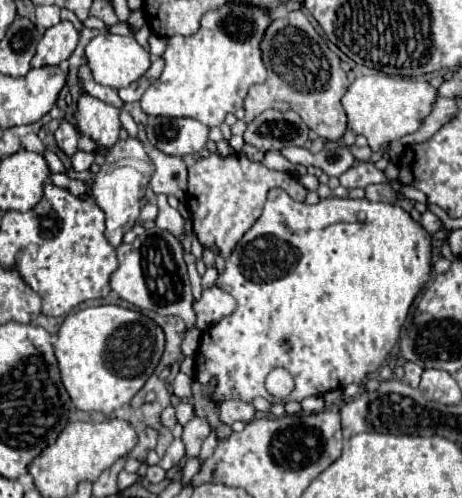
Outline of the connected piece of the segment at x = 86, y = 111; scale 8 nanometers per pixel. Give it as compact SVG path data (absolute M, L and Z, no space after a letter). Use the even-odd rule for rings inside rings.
M83 93L77 101L77 113L75 113L79 133L91 137L95 143L109 149L119 139L121 129L119 113L121 111L117 107L103 103L91 97L89 93Z

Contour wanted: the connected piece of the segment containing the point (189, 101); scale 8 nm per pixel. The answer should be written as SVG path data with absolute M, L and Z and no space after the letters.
M225 3L221 11L203 15L197 33L189 37L173 35L163 53L165 69L161 77L141 97L143 111L163 117L193 117L207 127L221 125L227 113L243 107L249 87L267 79L259 45L269 23L271 15L261 7Z

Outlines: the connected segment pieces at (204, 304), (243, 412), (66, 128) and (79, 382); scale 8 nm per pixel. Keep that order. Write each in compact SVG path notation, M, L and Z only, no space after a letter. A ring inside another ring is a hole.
M215 285L203 291L203 297L193 303L193 309L197 313L197 329L205 331L217 323L217 319L229 317L237 309L237 301Z
M229 399L221 403L221 415L219 419L227 425L233 425L235 421L243 421L249 423L255 417L255 409L251 403L245 401L237 401L237 399Z
M61 121L61 125L59 125L59 129L55 131L55 139L57 139L57 145L59 145L59 149L65 153L65 155L75 155L75 151L77 151L77 139L79 139L79 133L77 133L77 129L69 123L69 121Z
M119 305L87 307L65 317L55 341L59 371L71 401L81 411L113 413L127 405L153 375L165 351L161 327L141 311Z

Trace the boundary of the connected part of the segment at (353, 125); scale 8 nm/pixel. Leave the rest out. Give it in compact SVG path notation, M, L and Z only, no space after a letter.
M361 75L343 95L343 107L349 119L349 129L357 135L365 135L369 147L379 151L383 143L391 143L403 135L415 133L423 125L425 117L433 111L437 97L437 89L427 81L409 81L389 75Z

